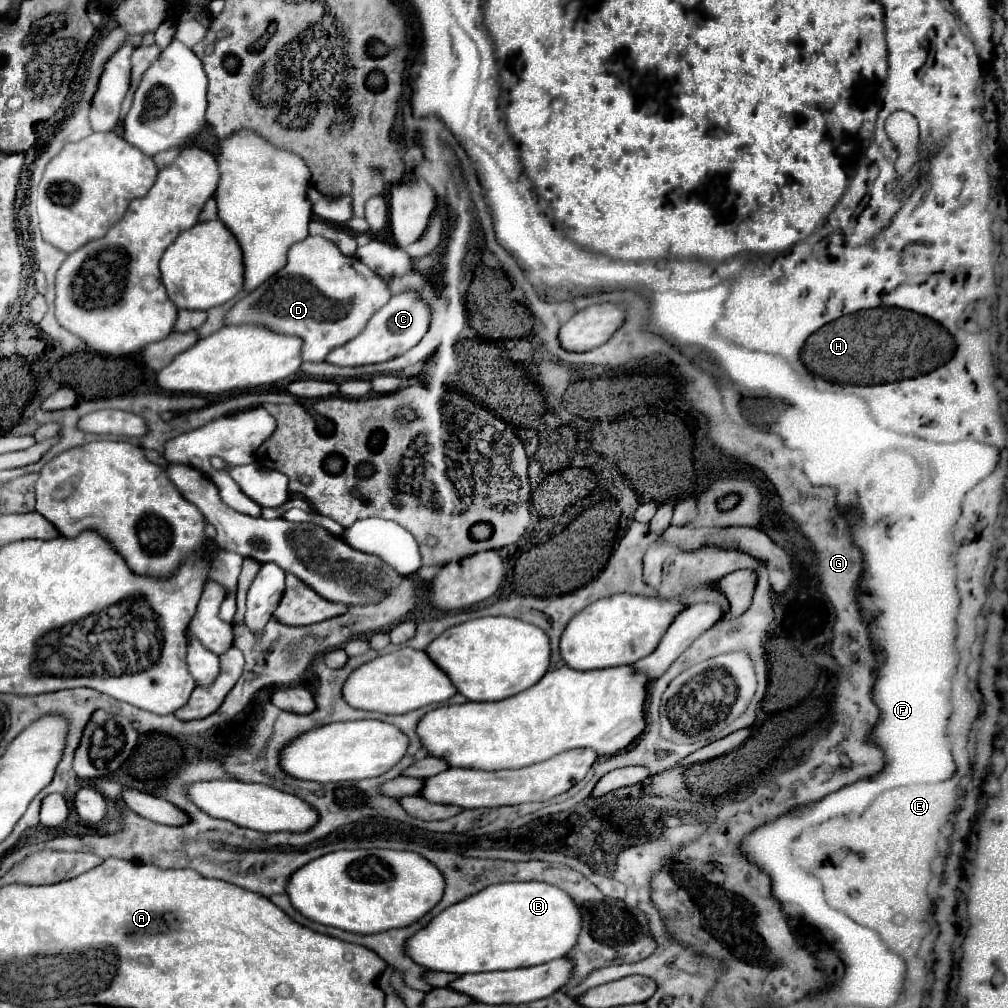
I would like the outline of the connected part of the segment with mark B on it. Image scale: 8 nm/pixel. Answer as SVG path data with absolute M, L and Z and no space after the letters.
M504 882L484 888L482 892L472 894L470 898L440 912L426 928L408 940L406 952L412 960L428 970L454 972L458 975L486 972L494 968L512 970L564 958L576 946L580 930L582 910L574 904L574 900L570 900L566 892L562 892L562 888L546 882Z

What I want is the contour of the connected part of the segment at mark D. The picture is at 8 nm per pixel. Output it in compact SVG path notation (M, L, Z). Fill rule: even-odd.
M308 236L288 250L288 264L274 278L266 280L262 286L258 286L232 306L232 310L226 314L226 324L262 324L280 334L300 336L304 340L302 360L322 362L332 348L352 340L366 326L372 314L390 300L390 296L392 292L388 284L358 258L344 256L334 242L322 236Z

